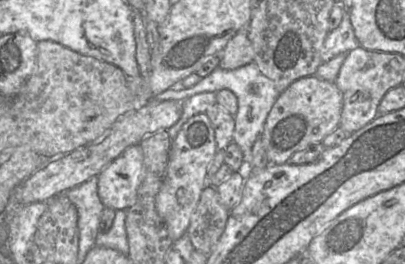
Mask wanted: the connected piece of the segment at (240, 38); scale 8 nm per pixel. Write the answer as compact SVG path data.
M249 24L244 25L227 43L221 52L219 67L234 70L253 62L254 50L248 37Z

